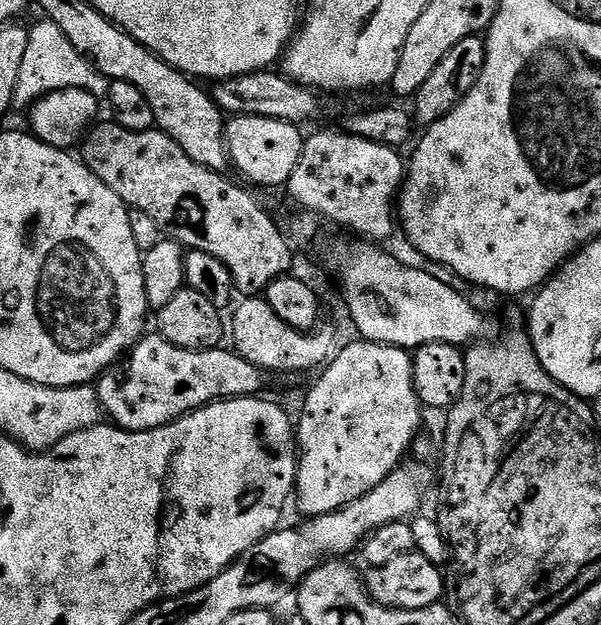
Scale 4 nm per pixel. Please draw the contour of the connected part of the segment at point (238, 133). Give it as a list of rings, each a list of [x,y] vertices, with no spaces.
[[[253,113],[233,116],[224,131],[228,160],[234,169],[236,165],[237,171],[245,177],[245,182],[253,181],[254,184],[265,185],[268,189],[275,185],[287,186],[290,175],[294,175],[294,167],[298,167],[298,159],[302,159],[306,137],[305,134],[300,134],[300,129],[299,124],[291,121],[259,117]]]

